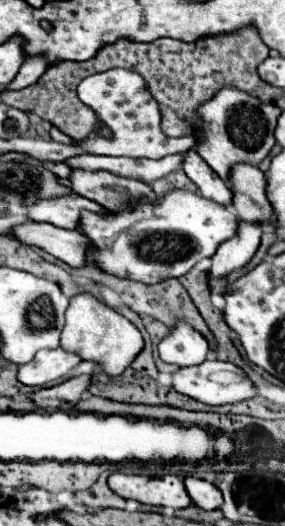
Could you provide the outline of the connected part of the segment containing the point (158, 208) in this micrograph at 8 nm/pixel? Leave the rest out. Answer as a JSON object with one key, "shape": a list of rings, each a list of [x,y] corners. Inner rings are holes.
{"shape":[[[169,189],[155,201],[145,197],[129,199],[129,209],[119,213],[99,215],[81,211],[77,229],[89,241],[85,255],[87,265],[97,265],[101,271],[121,279],[127,277],[155,285],[171,277],[183,277],[201,259],[211,257],[217,247],[237,231],[237,215],[233,215],[233,209],[205,199],[199,193]]]}

